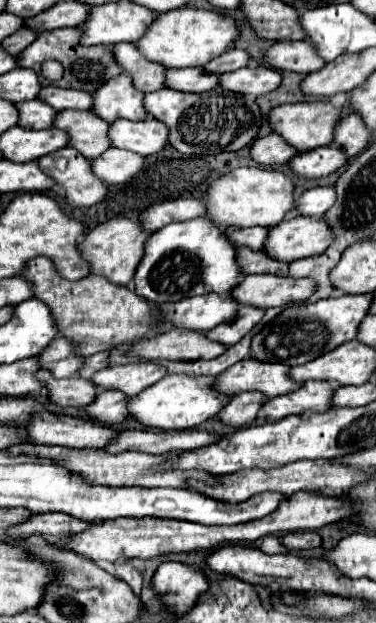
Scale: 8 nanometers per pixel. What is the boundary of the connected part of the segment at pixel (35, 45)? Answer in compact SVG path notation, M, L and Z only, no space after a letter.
M71 27L71 29L55 29L55 31L41 31L39 37L19 55L19 63L21 67L29 67L37 73L41 73L41 67L45 61L59 61L65 69L65 75L59 81L53 81L51 85L57 87L69 87L69 89L83 89L89 93L95 93L105 81L109 81L111 77L123 75L125 71L121 69L121 65L117 65L117 59L113 57L113 51L109 47L103 45L95 45L95 47L81 47L79 45L81 39L81 27Z

